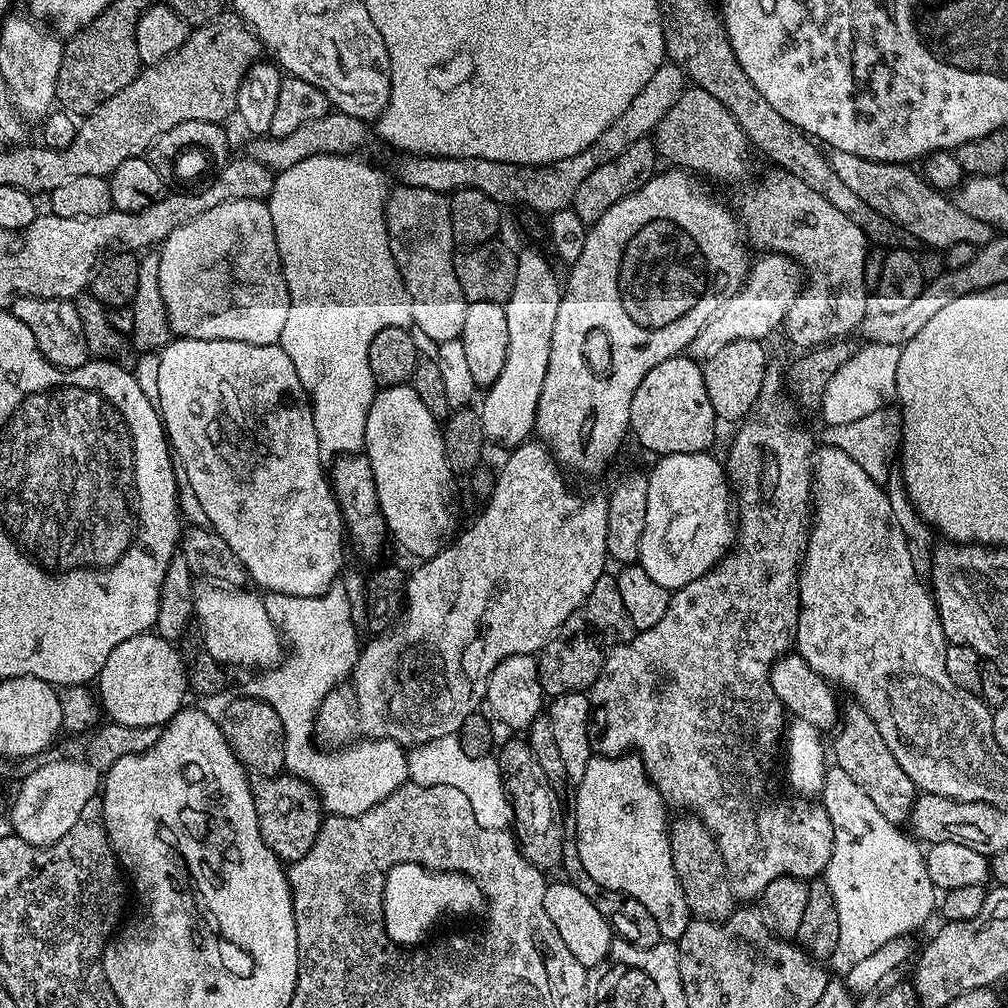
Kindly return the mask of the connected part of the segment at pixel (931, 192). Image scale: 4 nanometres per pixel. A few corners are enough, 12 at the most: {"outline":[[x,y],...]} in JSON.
{"outline":[[833,151],[832,169],[924,246],[987,244],[923,175]]}

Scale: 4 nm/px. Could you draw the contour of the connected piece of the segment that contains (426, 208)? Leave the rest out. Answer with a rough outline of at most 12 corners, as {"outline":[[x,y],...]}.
{"outline":[[396,186],[390,254],[415,331],[460,339],[468,299],[454,274],[449,197]]}

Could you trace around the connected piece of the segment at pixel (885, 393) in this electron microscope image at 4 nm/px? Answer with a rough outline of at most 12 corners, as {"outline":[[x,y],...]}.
{"outline":[[865,343],[818,409],[841,426],[896,400],[901,346]]}

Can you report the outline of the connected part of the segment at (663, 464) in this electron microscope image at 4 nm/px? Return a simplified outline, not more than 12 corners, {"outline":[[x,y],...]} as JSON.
{"outline":[[711,451],[647,473],[638,562],[675,590],[736,539],[734,496]]}

